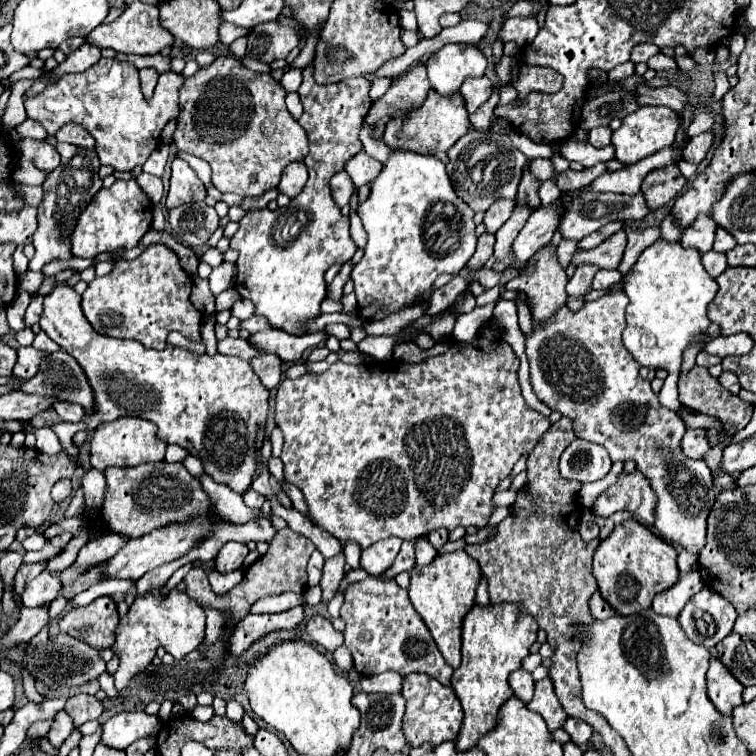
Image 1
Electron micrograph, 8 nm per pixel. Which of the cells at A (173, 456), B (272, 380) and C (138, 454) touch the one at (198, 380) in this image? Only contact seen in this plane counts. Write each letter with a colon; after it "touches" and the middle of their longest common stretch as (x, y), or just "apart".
A: touches (181, 446)
B: touches (258, 376)
C: touches (135, 416)

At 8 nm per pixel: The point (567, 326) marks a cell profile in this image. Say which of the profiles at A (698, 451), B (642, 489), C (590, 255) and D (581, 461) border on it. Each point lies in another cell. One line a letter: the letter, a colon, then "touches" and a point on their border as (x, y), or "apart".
A: touches (684, 452)
B: touches (652, 490)
C: apart
D: touches (598, 444)

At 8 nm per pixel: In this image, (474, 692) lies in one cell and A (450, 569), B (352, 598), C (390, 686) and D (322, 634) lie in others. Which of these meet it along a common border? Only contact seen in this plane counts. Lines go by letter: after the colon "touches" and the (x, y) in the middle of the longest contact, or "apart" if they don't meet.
A: touches (461, 636)
B: touches (451, 677)
C: apart
D: apart

